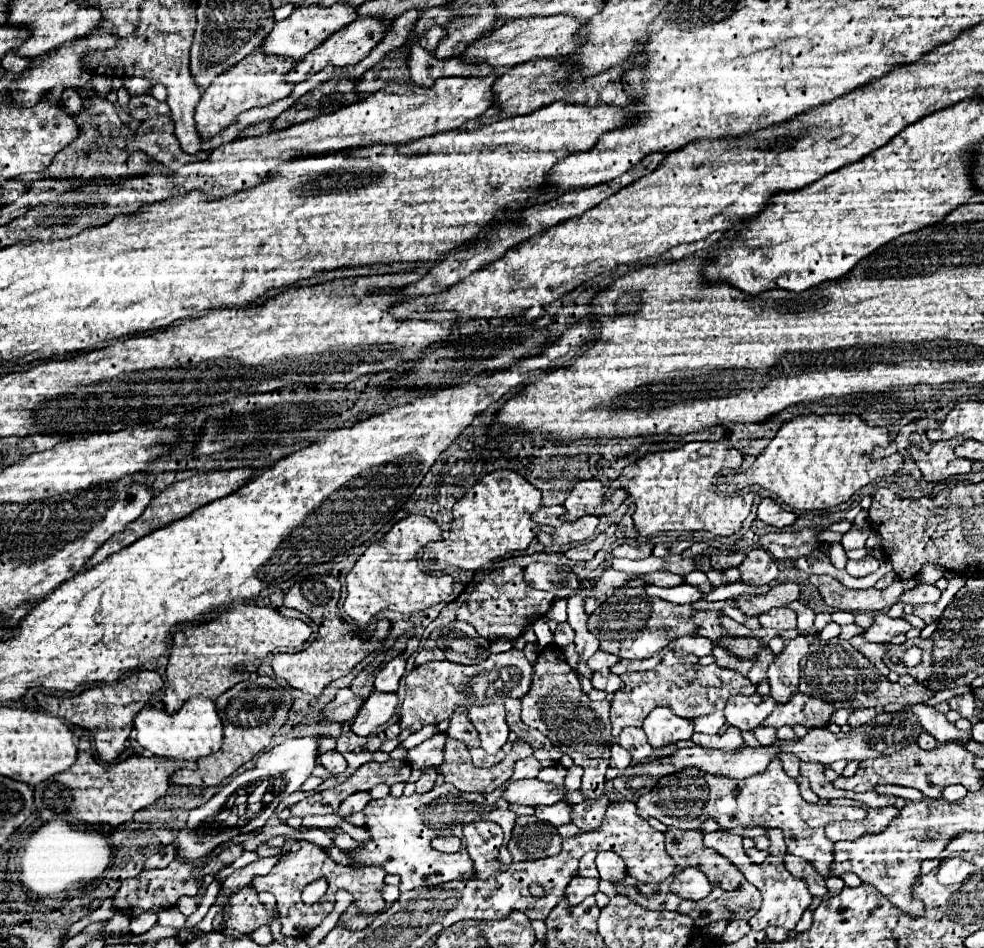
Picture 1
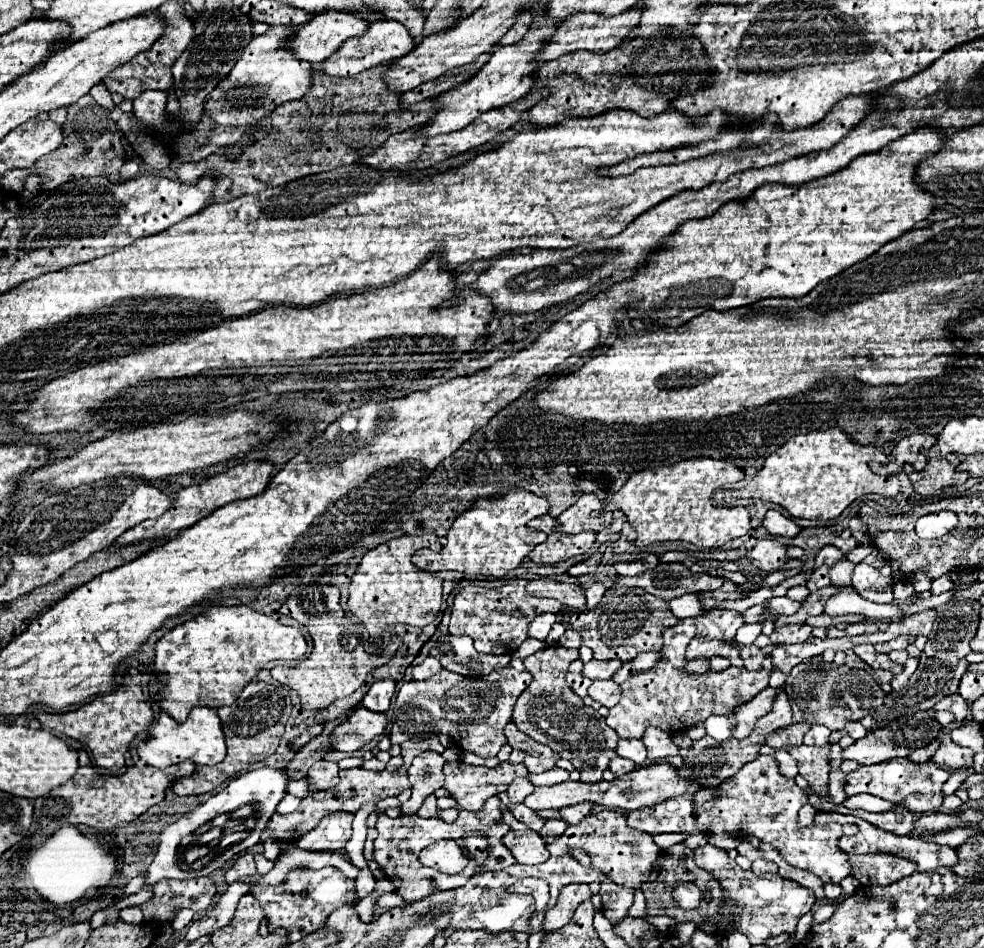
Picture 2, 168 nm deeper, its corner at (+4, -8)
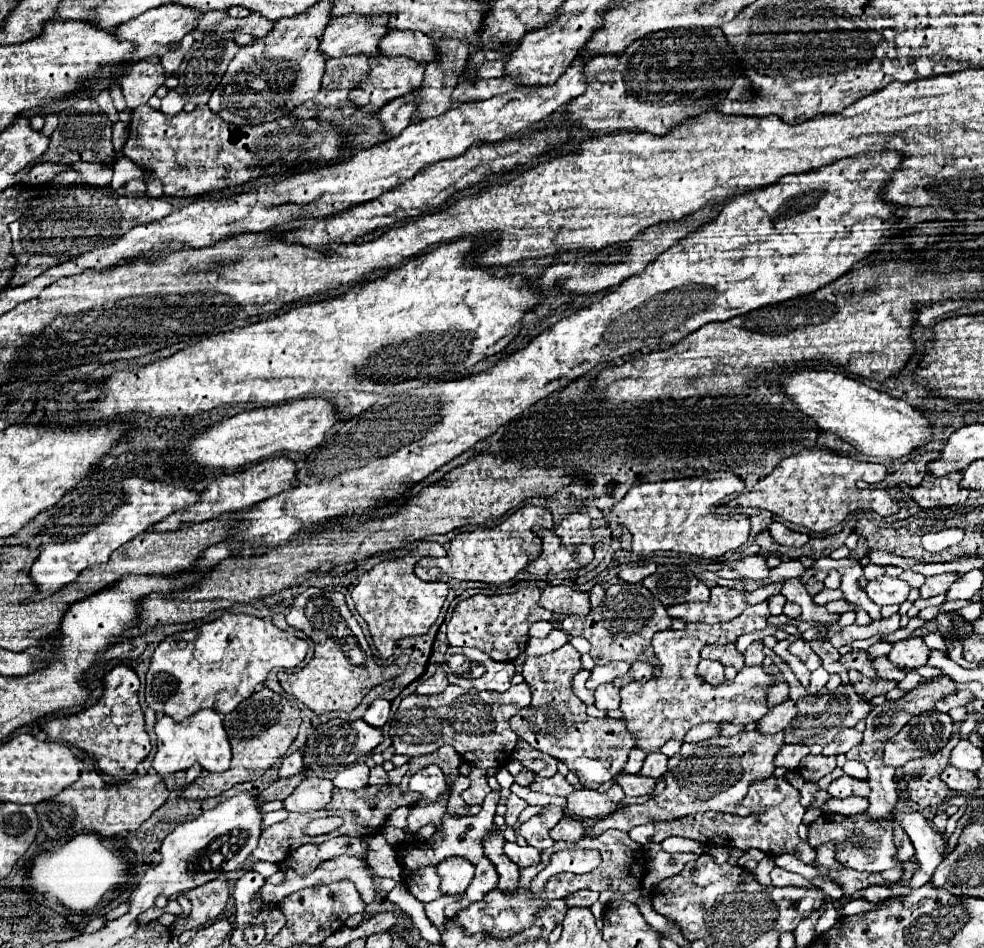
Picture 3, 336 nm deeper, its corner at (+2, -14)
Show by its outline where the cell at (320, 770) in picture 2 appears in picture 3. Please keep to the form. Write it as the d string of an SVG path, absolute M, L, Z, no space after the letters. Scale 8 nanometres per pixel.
M306 777L290 797L284 799L284 807L296 813L310 813L324 809L332 799L334 783L330 779L320 777Z

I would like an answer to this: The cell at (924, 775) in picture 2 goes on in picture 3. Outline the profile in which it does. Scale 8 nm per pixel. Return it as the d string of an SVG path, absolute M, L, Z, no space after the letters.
M842 775L842 777L838 777L836 781L832 781L828 785L828 793L832 797L838 797L838 799L846 799L846 797L852 797L852 795L868 797L870 795L870 787L868 787L868 781L854 779L850 775Z

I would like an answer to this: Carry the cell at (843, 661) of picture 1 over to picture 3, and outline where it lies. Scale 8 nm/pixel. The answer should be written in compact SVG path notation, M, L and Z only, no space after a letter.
M788 671L786 675L782 675L784 681L790 685L790 699L796 703L798 707L798 715L796 719L792 719L792 723L786 727L786 743L804 743L804 745L828 745L838 731L846 729L846 727L854 727L858 721L864 721L870 713L870 703L860 699L860 695L856 695L852 691L852 687L848 685L840 685L836 689L836 693L824 693L824 695L810 695L800 681L796 679L794 671Z

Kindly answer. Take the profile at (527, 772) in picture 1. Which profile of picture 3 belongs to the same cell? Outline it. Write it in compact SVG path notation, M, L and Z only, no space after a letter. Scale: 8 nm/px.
M510 795L508 797L508 803L506 803L506 825L514 827L518 823L518 815L528 807L528 803L516 795Z

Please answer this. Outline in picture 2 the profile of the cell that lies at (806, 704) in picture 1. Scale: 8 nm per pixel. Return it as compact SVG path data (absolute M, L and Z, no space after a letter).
M796 723L796 725L788 725L786 729L778 729L778 733L770 735L766 739L766 745L772 749L788 749L788 747L796 747L802 745L802 737L804 733L810 729L808 723Z

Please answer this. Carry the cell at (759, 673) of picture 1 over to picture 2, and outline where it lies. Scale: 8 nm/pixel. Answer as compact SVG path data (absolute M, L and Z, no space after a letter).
M750 645L750 647L742 647L740 649L740 657L744 659L744 667L746 669L760 669L762 667L762 661L764 661L764 653L756 647L756 645Z

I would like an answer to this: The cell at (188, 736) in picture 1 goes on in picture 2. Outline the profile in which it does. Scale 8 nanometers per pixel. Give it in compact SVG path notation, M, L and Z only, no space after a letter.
M194 707L184 723L174 721L170 715L162 713L156 725L150 729L150 737L138 745L138 755L146 765L168 767L192 759L196 765L216 765L226 757L226 743L220 719L210 707Z

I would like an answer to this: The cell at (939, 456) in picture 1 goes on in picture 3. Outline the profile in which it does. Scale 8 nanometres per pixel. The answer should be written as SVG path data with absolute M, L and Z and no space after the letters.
M926 473L924 481L918 487L906 487L906 493L920 505L920 507L950 507L964 503L968 499L968 489L962 489L958 483L962 473L950 473L938 477L934 473Z

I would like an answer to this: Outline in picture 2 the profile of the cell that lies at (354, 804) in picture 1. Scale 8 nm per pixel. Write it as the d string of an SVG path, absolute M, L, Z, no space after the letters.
M334 813L324 817L316 829L298 839L298 847L306 851L340 851L352 837L352 813Z

